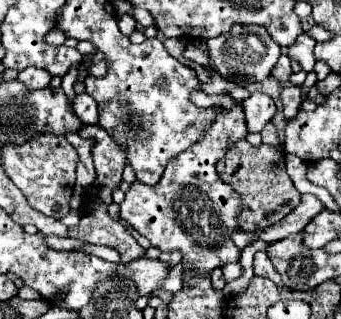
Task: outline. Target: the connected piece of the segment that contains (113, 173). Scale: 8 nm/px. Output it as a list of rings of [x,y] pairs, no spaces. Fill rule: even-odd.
[[[83,124],[83,130],[77,132],[81,138],[89,138],[93,140],[93,146],[91,146],[91,154],[93,154],[93,162],[95,162],[95,182],[93,186],[87,190],[85,194],[85,202],[83,202],[83,216],[79,220],[77,226],[69,228],[67,236],[69,238],[77,238],[77,240],[83,240],[87,244],[101,244],[101,246],[109,246],[113,250],[117,250],[121,254],[121,264],[127,264],[135,258],[141,258],[145,256],[145,250],[137,244],[137,240],[131,236],[131,232],[127,232],[127,228],[117,222],[117,220],[111,220],[109,218],[109,204],[113,202],[113,190],[119,188],[121,184],[121,174],[123,174],[123,168],[127,164],[125,160],[125,154],[123,150],[115,144],[115,140],[99,126],[95,124]]]

